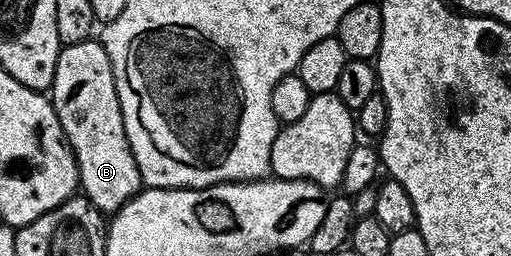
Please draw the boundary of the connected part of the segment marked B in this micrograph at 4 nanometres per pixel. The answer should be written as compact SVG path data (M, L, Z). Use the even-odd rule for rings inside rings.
M89 40L61 46L58 64L54 68L50 101L76 157L80 173L78 186L83 197L89 198L101 215L115 214L140 193L142 183L126 136L118 80L101 42Z

